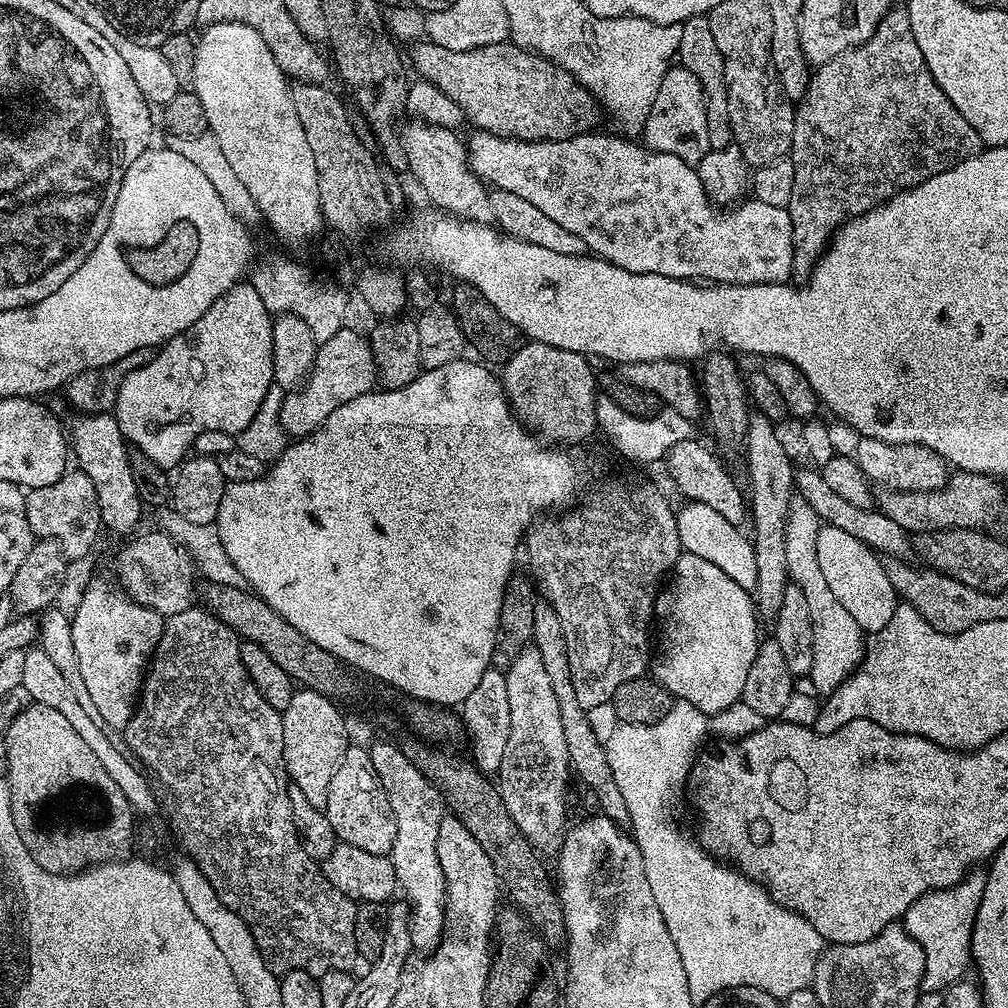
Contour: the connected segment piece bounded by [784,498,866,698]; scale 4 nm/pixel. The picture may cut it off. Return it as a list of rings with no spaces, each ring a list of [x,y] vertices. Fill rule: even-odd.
[[[803,498],[793,499],[788,506],[786,522],[786,570],[788,579],[802,590],[810,609],[810,626],[814,630],[814,660],[810,662],[807,679],[812,680],[811,687],[821,697],[826,698],[847,676],[855,672],[864,659],[866,633],[854,622],[854,617],[842,602],[830,590],[826,578],[822,578],[822,570],[818,567],[818,546],[816,539],[820,533],[822,522],[818,514]]]

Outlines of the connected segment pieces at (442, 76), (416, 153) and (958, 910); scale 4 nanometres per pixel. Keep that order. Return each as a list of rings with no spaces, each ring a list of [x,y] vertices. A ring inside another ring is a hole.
[[[416,42],[411,45],[411,48],[413,47],[412,64],[416,67],[415,75],[421,80],[428,80],[434,86],[438,86],[438,90],[442,90],[442,94],[450,94],[450,98],[454,98],[454,102],[458,102],[458,106],[464,111],[465,121],[469,125],[473,124],[471,126],[473,129],[489,132],[505,140],[569,140],[575,136],[595,133],[599,129],[596,127],[600,124],[602,109],[599,102],[590,94],[590,90],[586,90],[586,86],[577,82],[569,72],[562,70],[562,66],[542,58],[536,52],[528,52],[511,42],[495,44],[494,46],[478,46],[478,50],[445,50],[442,46],[431,42],[420,43]]]
[[[412,118],[408,125],[403,125],[399,139],[403,144],[402,156],[408,159],[408,168],[414,179],[420,183],[424,196],[441,213],[449,216],[459,216],[465,220],[475,221],[477,224],[488,224],[492,220],[492,207],[488,201],[489,189],[472,173],[468,164],[468,152],[465,143],[459,140],[451,128],[442,128],[435,124],[426,124],[419,118]]]
[[[973,870],[960,881],[949,888],[939,888],[927,892],[917,898],[905,910],[902,917],[902,927],[908,931],[922,946],[924,951],[924,982],[923,991],[943,993],[954,981],[965,979],[970,968],[972,957],[972,931],[978,914],[978,906],[984,897],[987,875],[983,871]]]

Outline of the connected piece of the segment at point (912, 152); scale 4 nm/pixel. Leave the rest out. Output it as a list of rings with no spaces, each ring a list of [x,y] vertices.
[[[904,6],[889,8],[880,25],[874,30],[874,34],[864,44],[838,54],[838,58],[819,65],[811,73],[808,88],[799,101],[795,113],[796,121],[794,122],[790,153],[794,166],[794,190],[790,190],[790,202],[787,209],[794,230],[796,264],[800,266],[802,264],[815,265],[816,261],[823,256],[824,249],[828,247],[834,233],[849,218],[859,216],[861,212],[869,212],[871,208],[876,208],[880,204],[885,204],[891,196],[897,196],[900,192],[907,192],[916,184],[926,182],[926,178],[944,172],[951,164],[957,164],[959,160],[965,160],[967,156],[975,156],[982,148],[974,126],[970,126],[970,122],[966,122],[966,118],[962,118],[962,114],[950,102],[950,98],[946,98],[946,94],[938,86],[938,82],[934,82],[934,78],[926,66],[926,58],[922,58],[922,50],[918,50],[918,42],[914,42],[914,30],[910,30],[910,14],[907,7]]]

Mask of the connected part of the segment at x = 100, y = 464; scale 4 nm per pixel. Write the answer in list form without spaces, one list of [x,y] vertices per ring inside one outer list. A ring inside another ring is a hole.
[[[94,412],[75,417],[72,428],[70,424],[70,452],[78,463],[79,471],[94,482],[94,490],[100,499],[100,522],[105,529],[112,532],[137,531],[136,523],[140,520],[140,495],[134,486],[134,474],[130,474],[128,461],[129,445],[124,439],[112,412]]]

